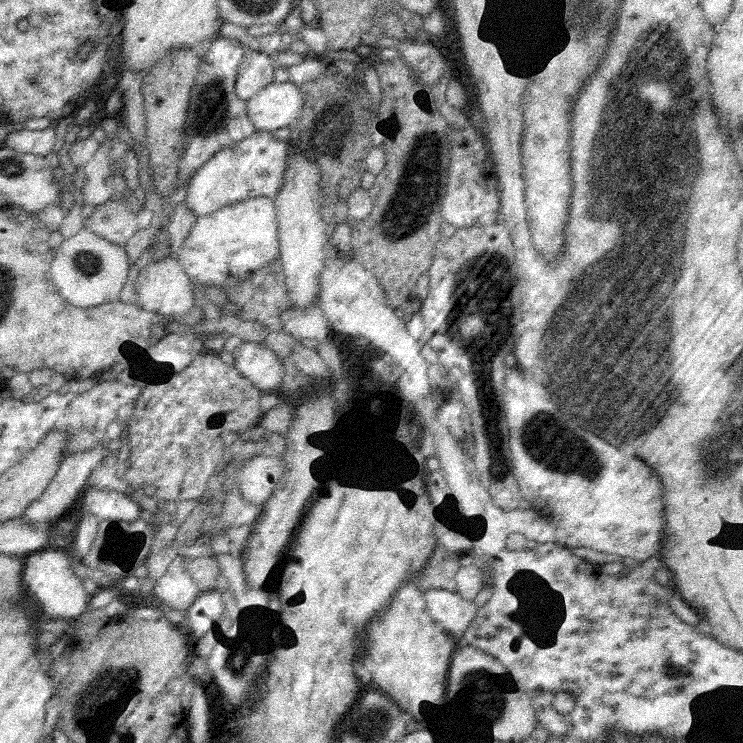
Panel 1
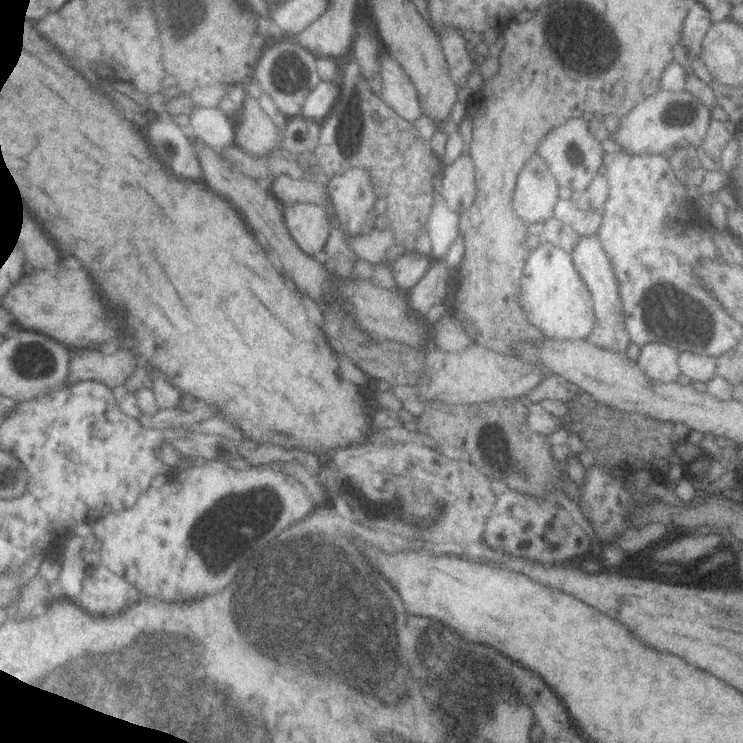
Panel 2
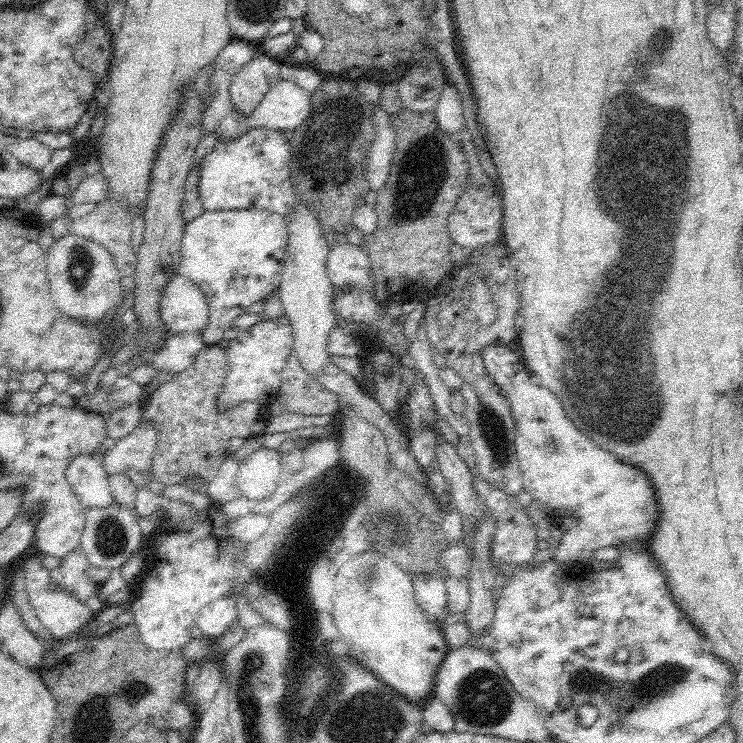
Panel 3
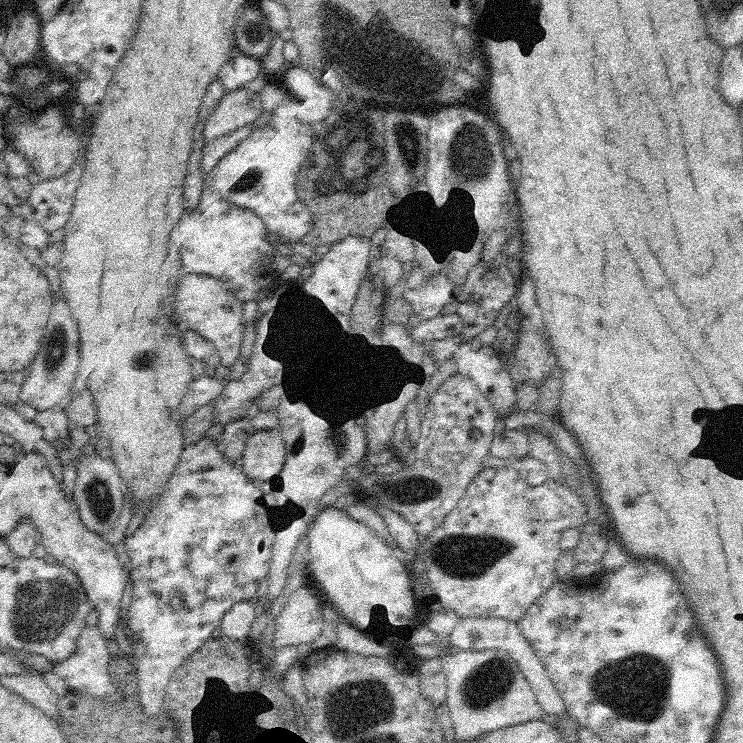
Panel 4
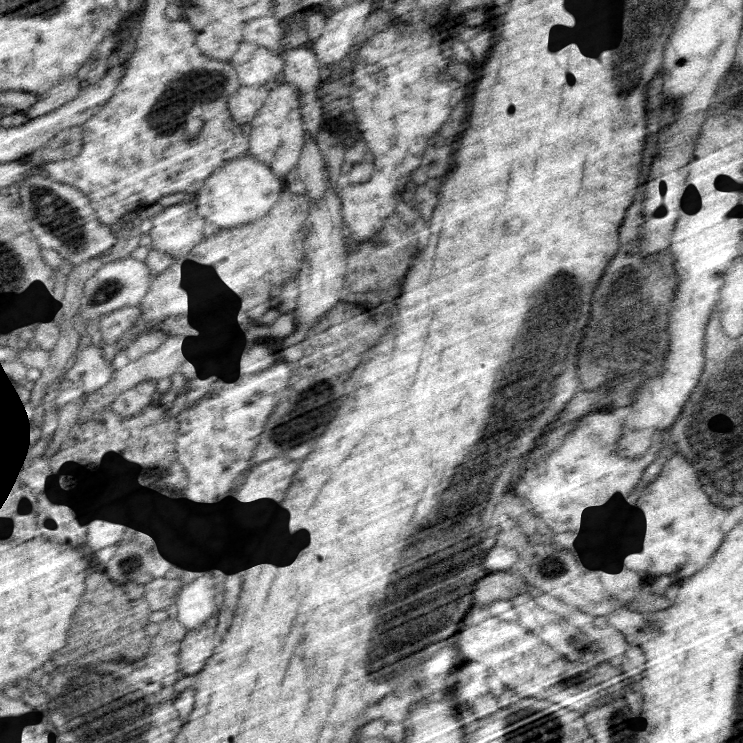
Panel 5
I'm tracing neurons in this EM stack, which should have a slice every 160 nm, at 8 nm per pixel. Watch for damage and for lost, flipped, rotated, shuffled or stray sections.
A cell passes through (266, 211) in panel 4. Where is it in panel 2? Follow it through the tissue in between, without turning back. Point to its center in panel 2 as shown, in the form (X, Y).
(608, 332)

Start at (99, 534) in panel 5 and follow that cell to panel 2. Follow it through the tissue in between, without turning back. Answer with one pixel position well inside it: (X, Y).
(329, 35)

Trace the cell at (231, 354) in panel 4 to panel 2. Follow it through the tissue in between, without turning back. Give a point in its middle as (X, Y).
(534, 194)

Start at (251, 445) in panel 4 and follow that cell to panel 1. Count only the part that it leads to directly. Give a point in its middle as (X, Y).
(258, 476)

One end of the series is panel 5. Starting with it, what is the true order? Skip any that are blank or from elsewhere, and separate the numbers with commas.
5, 2, 1, 3, 4

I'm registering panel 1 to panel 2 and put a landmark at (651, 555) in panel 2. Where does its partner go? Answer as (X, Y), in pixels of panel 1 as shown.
(444, 45)

